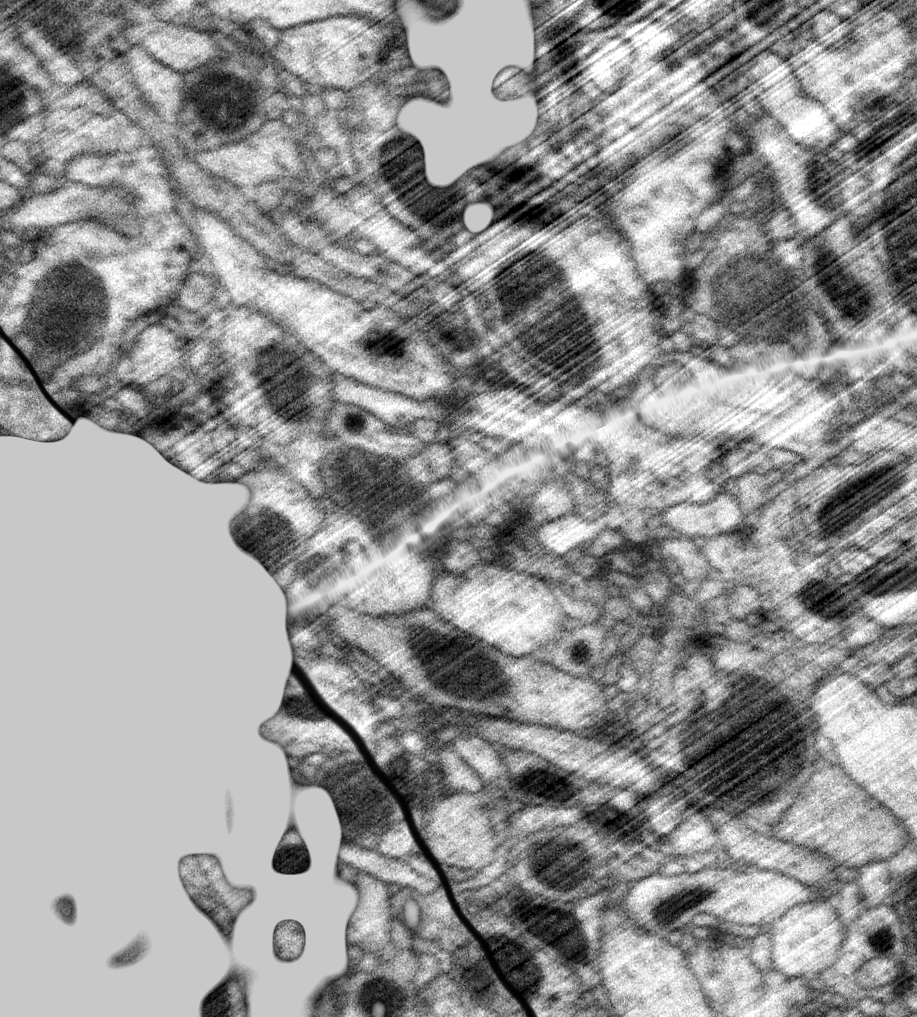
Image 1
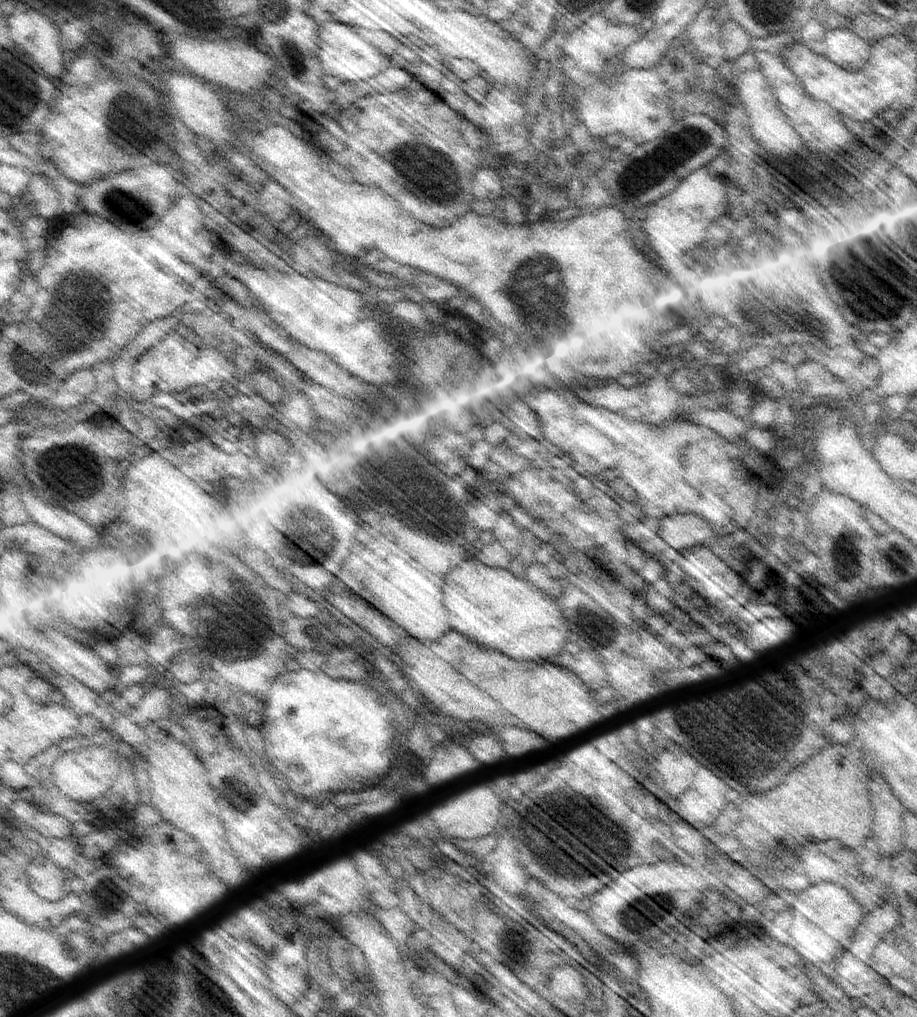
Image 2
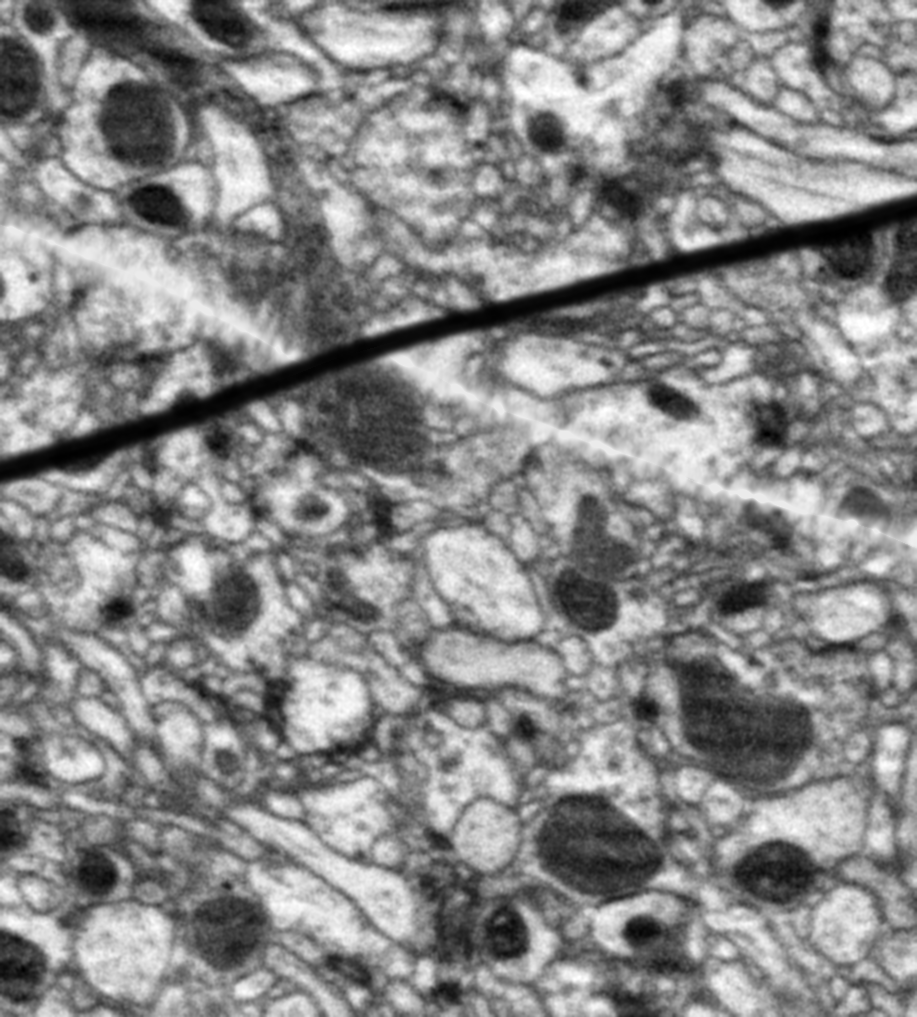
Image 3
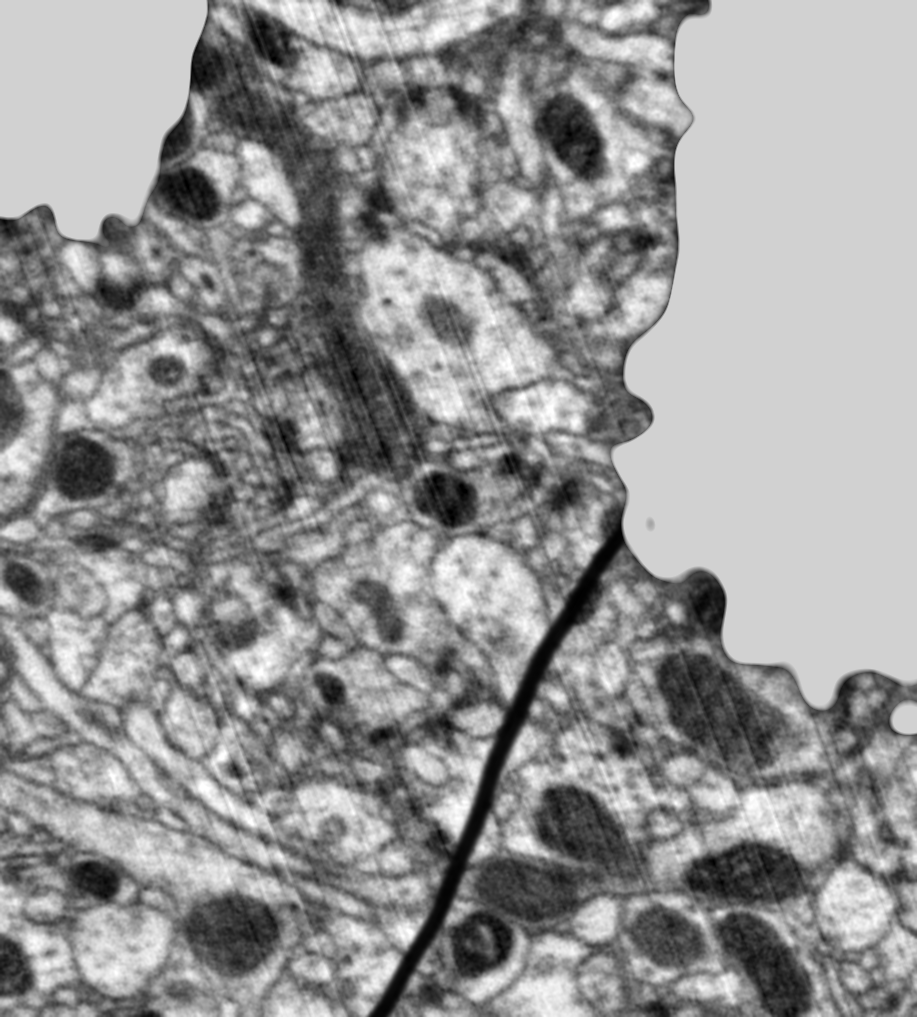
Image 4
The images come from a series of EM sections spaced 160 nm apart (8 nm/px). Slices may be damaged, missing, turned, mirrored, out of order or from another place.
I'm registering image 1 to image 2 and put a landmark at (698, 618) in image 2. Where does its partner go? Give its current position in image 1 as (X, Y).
(680, 599)

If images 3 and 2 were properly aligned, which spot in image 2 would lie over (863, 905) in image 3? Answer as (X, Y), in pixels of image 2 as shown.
(859, 895)

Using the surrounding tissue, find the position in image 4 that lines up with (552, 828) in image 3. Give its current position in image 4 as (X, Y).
(526, 820)

